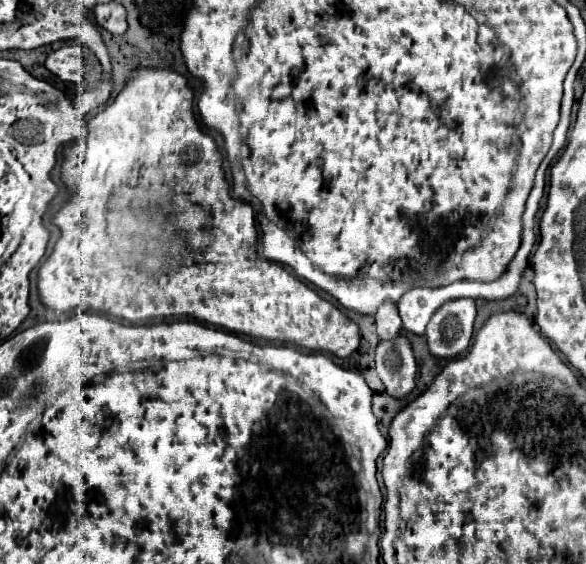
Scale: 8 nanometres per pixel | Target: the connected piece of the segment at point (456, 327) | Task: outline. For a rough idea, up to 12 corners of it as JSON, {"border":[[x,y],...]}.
{"border":[[451,299],[431,317],[425,337],[435,357],[469,347],[477,307]]}

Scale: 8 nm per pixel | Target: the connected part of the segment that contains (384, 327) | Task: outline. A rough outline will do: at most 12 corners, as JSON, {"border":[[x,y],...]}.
{"border":[[381,303],[375,313],[379,339],[401,331],[397,305]]}

